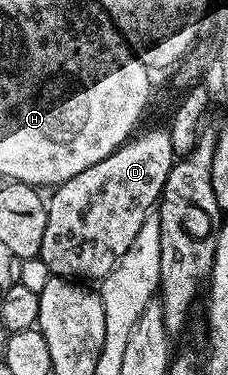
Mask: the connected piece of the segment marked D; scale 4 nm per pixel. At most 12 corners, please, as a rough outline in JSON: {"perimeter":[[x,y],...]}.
{"perimeter":[[164,125],[48,195],[50,275],[102,280],[160,202]]}

